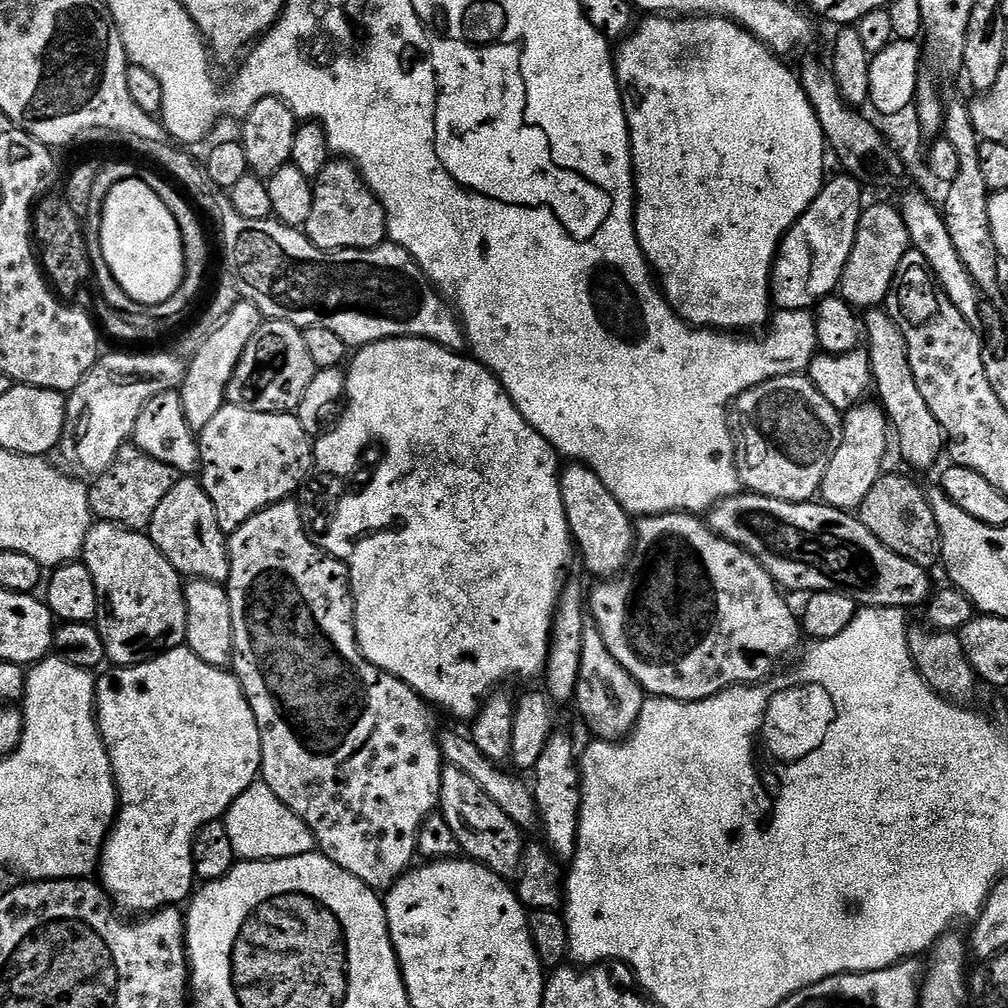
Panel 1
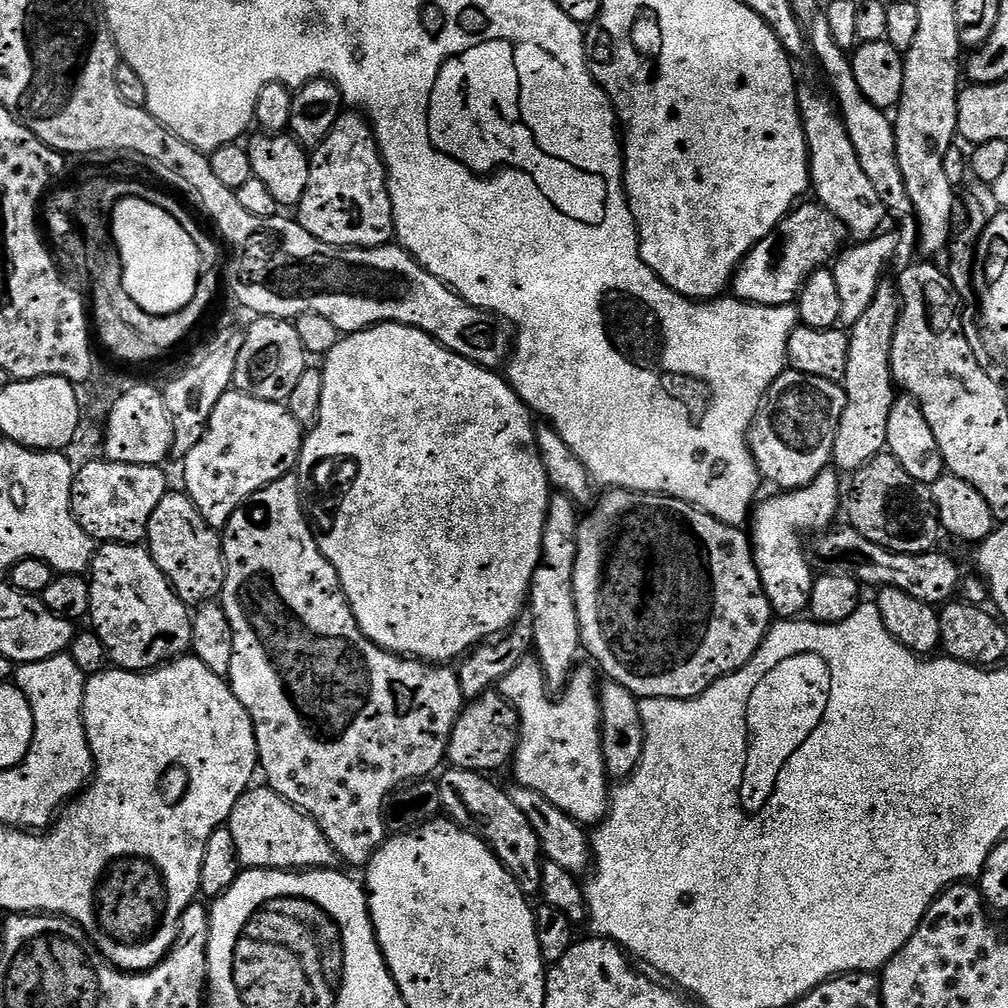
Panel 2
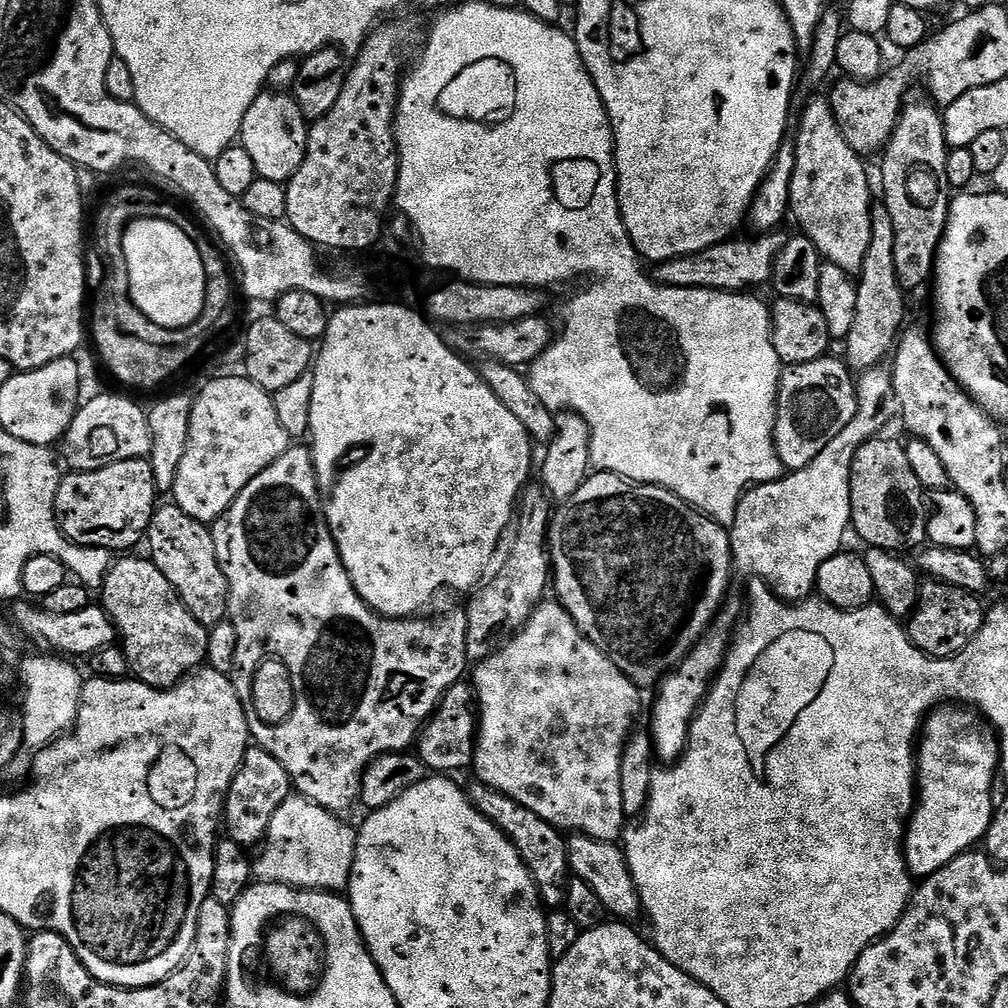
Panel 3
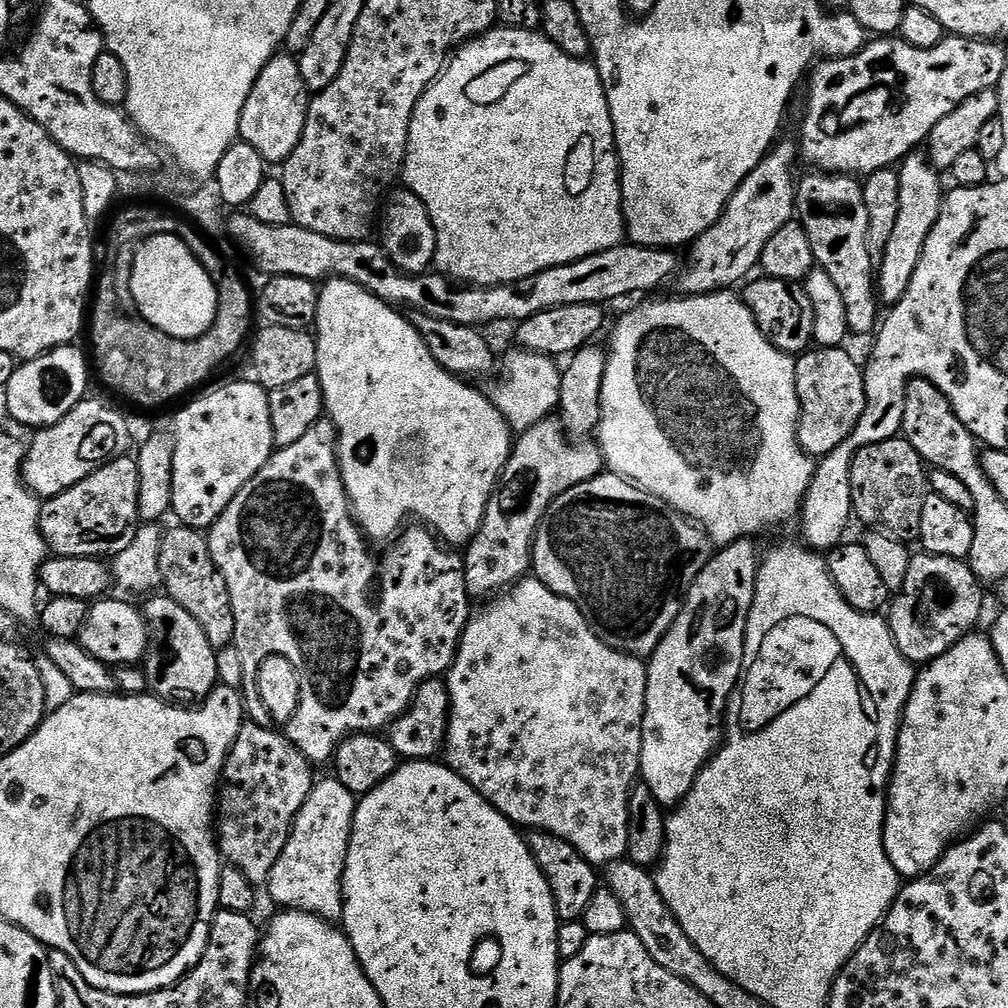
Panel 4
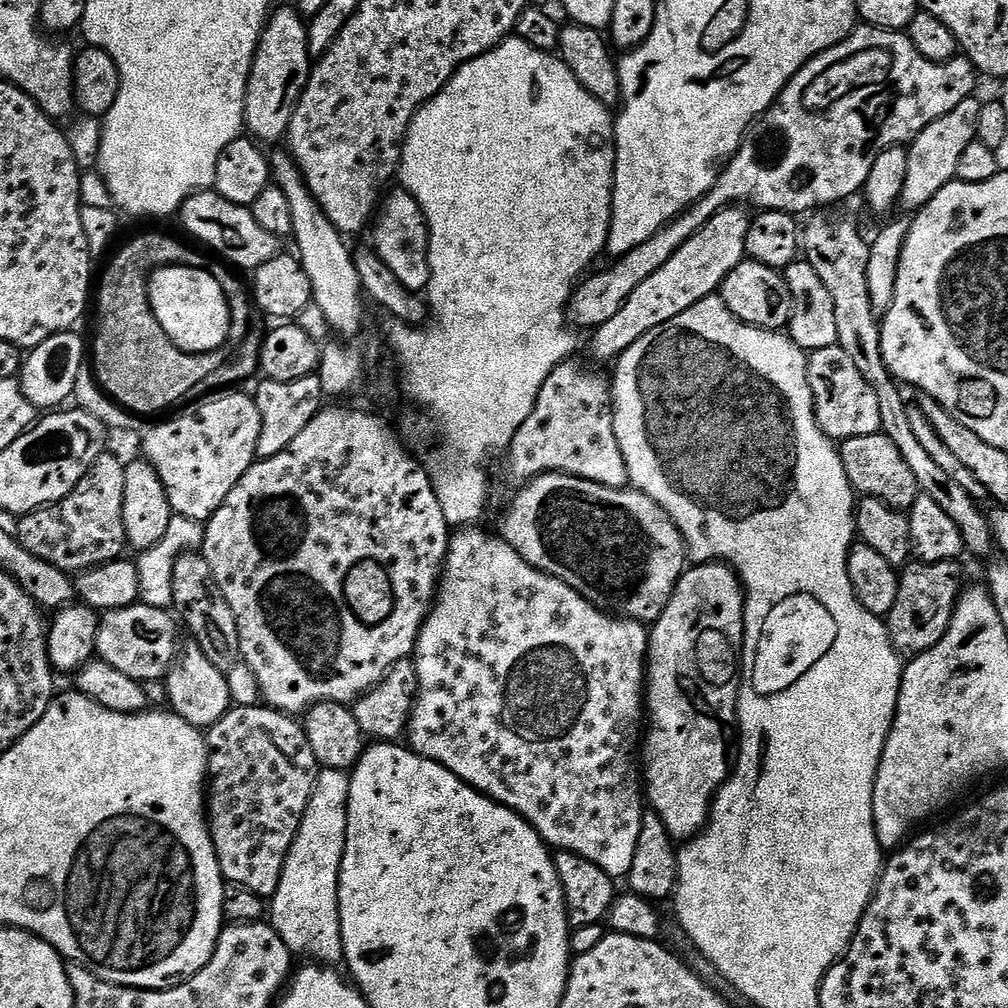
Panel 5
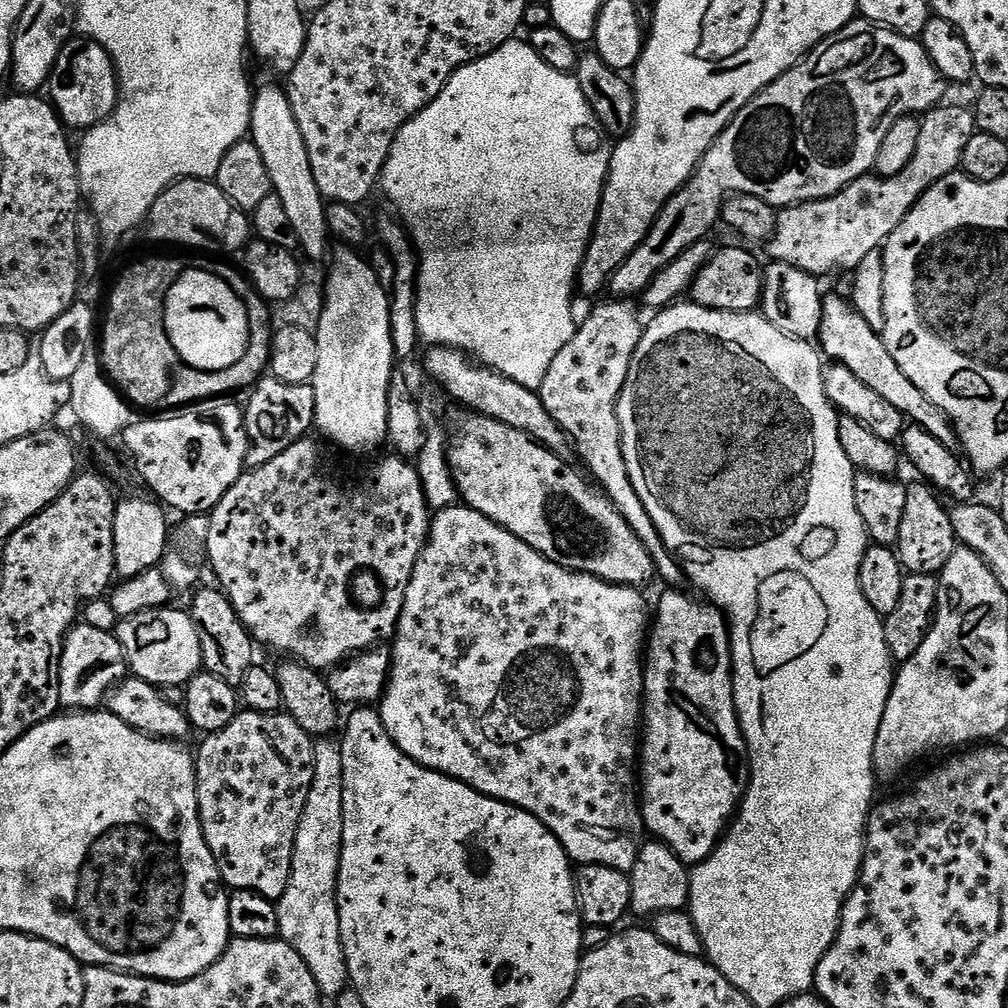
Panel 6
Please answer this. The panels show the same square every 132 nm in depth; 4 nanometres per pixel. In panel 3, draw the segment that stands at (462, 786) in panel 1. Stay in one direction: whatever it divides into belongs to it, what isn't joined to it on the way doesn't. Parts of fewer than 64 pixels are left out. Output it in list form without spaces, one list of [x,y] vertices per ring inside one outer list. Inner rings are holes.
[[[472,782],[472,785],[467,785],[466,791],[473,806],[494,826],[498,826],[498,830],[502,830],[502,834],[506,834],[506,838],[510,838],[518,850],[522,862],[530,870],[532,881],[536,883],[541,905],[548,910],[563,909],[568,882],[572,876],[565,833],[538,818],[534,810],[526,810],[526,806],[514,802],[514,798],[506,798],[506,794],[495,792],[490,786]]]

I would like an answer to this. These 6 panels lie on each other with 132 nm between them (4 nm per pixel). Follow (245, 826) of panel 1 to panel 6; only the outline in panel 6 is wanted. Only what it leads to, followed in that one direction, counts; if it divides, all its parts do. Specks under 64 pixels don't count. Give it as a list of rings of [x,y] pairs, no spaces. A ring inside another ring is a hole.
[[[328,738],[317,739],[315,745],[314,782],[310,782],[310,798],[306,798],[306,810],[302,810],[298,834],[294,838],[290,882],[276,904],[276,909],[279,939],[285,940],[298,954],[298,958],[306,962],[310,974],[314,974],[314,982],[321,997],[335,998],[350,986],[336,905],[336,883],[340,873],[344,829],[342,754],[339,743]]]

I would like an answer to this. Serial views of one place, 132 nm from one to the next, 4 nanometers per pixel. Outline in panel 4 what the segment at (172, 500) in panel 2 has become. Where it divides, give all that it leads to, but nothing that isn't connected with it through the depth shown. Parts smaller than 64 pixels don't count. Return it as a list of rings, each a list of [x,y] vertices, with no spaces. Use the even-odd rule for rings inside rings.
[[[175,526],[168,528],[162,538],[160,547],[160,579],[163,591],[210,638],[210,646],[216,649],[227,648],[235,641],[234,606],[230,602],[230,590],[226,586],[226,578],[216,568],[214,558],[208,549],[208,537],[201,529]]]

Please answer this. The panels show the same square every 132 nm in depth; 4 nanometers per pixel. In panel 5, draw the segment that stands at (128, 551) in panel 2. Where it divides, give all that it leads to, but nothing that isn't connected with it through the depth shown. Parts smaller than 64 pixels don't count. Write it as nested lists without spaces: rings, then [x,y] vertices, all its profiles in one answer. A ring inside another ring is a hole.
[[[191,638],[185,639],[176,649],[176,657],[172,659],[171,666],[168,667],[168,675],[166,683],[168,685],[168,704],[171,711],[177,716],[181,716],[186,722],[190,722],[190,726],[201,730],[213,728],[222,717],[234,706],[230,698],[230,686],[228,685],[228,677],[225,673],[218,670],[218,666],[214,666],[214,662],[210,662],[210,658],[206,658],[206,654],[202,654],[202,646],[198,646],[198,642]]]

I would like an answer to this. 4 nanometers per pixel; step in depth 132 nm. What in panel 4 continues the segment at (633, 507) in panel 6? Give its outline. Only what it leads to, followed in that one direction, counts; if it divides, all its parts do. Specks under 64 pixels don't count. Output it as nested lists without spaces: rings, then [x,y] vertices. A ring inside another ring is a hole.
[[[556,418],[539,420],[537,424],[530,426],[515,437],[510,458],[500,471],[500,481],[496,483],[496,489],[492,491],[492,497],[486,506],[482,526],[462,552],[469,597],[492,598],[525,579],[532,566],[532,543],[550,502],[554,502],[554,498],[558,498],[566,490],[587,480],[593,480],[605,471],[604,454],[600,451],[599,443],[572,442],[576,444],[568,444],[568,440],[570,441],[569,433],[563,423]]]

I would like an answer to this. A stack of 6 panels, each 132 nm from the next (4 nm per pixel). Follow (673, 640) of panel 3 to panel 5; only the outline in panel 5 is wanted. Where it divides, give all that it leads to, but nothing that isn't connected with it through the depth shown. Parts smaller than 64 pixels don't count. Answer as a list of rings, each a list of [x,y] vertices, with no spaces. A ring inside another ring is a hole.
[[[546,472],[542,476],[535,476],[517,492],[520,493],[513,498],[512,505],[509,506],[508,513],[504,516],[502,538],[515,552],[522,554],[522,558],[526,558],[526,562],[530,562],[530,566],[566,582],[566,586],[578,590],[578,594],[587,598],[595,608],[626,620],[639,620],[641,624],[648,626],[660,617],[662,610],[666,610],[676,589],[676,584],[680,581],[680,575],[686,571],[686,563],[684,564],[686,549],[678,526],[672,521],[670,514],[666,514],[666,510],[662,510],[662,506],[658,506],[658,502],[651,500],[645,492],[637,492],[628,488],[607,488],[577,476],[567,476],[564,472]]]

